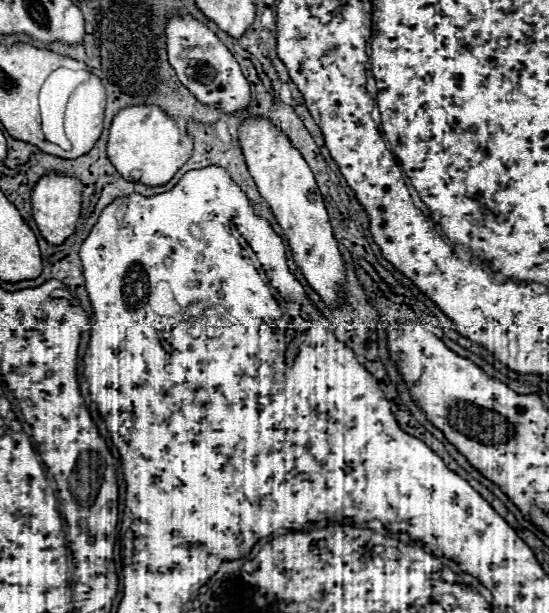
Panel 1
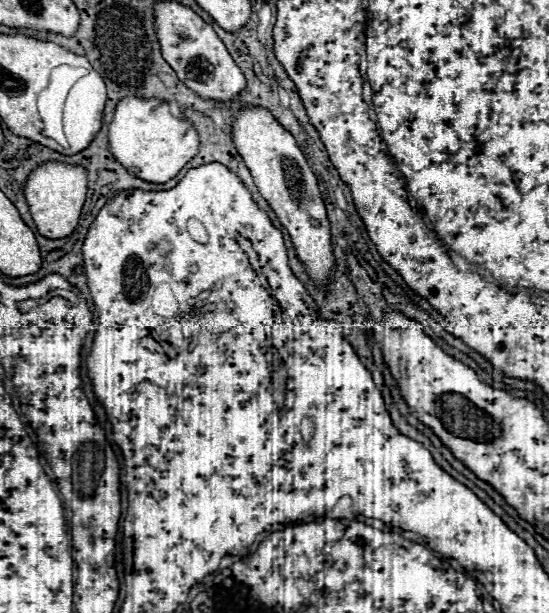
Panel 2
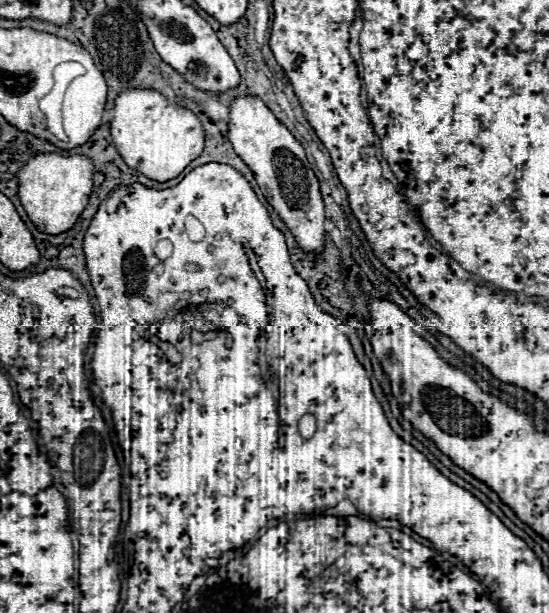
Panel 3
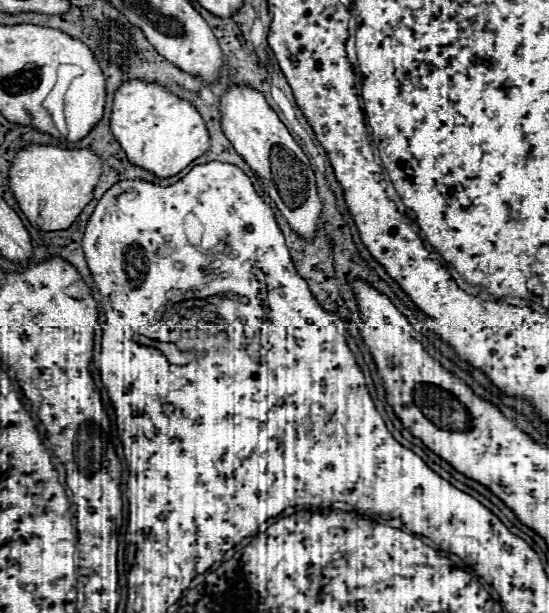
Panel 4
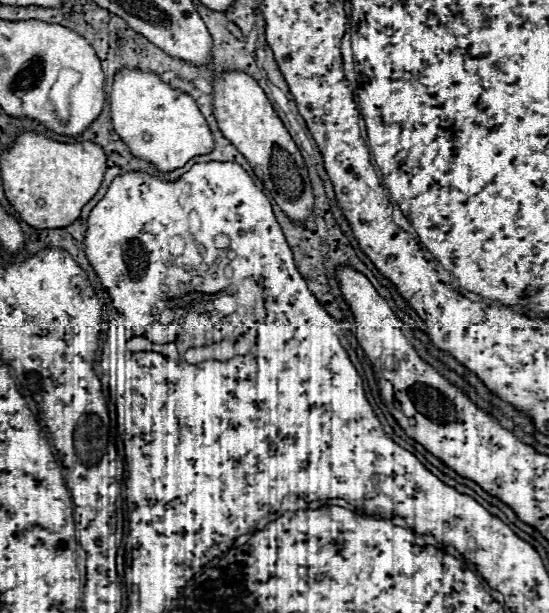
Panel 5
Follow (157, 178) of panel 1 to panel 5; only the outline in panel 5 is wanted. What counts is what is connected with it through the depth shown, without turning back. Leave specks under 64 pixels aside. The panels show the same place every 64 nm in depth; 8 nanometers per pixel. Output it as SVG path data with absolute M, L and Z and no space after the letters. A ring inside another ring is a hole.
M122 70L116 74L110 110L114 132L124 140L132 156L146 160L158 172L178 170L194 156L202 156L214 148L212 132L196 102L188 94L170 88L156 74L140 70Z

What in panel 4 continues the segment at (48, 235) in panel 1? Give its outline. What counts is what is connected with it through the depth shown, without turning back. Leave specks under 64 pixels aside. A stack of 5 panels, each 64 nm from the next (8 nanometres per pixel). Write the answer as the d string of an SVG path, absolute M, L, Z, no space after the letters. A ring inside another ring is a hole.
M32 144L14 158L10 166L10 188L34 228L44 232L66 230L92 200L100 172L102 162L90 150L64 150L58 146Z

